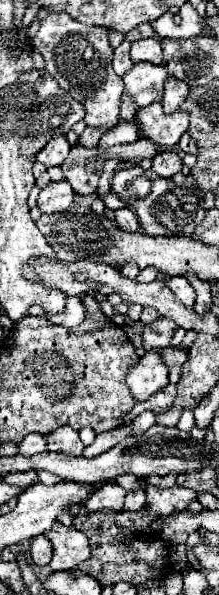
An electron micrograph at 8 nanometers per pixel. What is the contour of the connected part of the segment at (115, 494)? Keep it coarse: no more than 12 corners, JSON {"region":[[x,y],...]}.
{"region":[[105,484],[85,502],[91,512],[105,508],[121,512],[127,492]]}

